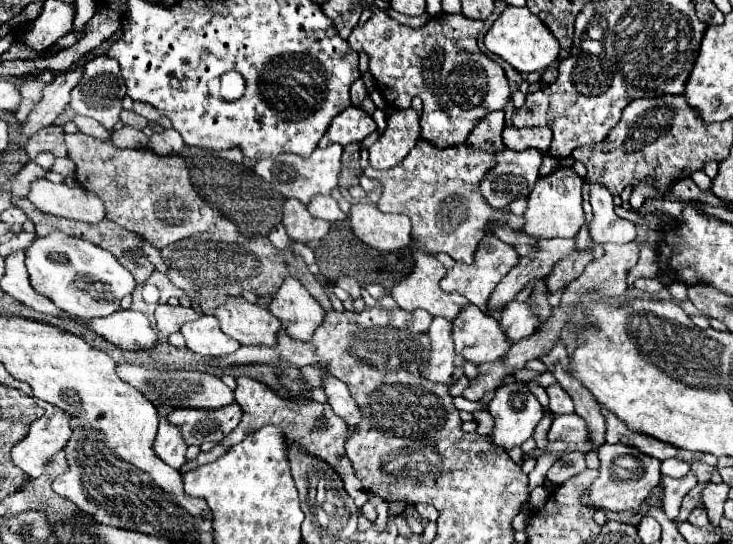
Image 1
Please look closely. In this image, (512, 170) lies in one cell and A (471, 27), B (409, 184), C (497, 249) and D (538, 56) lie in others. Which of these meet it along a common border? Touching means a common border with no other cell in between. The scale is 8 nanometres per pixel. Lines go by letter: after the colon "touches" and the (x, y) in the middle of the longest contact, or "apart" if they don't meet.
A: apart
B: touches (485, 177)
C: apart
D: apart

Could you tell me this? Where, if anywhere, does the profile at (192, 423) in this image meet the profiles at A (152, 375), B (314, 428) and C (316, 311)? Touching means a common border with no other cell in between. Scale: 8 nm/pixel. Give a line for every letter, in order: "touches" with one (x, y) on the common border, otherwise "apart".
A: touches (205, 408)
B: touches (239, 421)
C: apart

